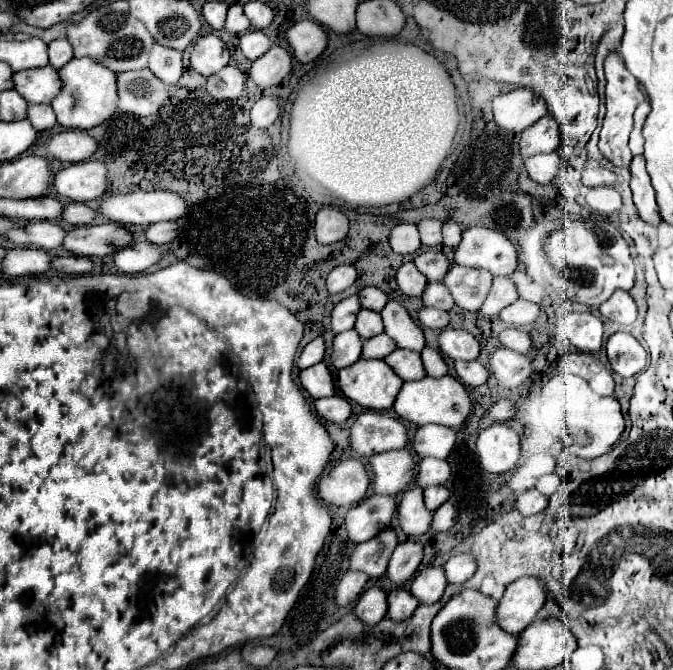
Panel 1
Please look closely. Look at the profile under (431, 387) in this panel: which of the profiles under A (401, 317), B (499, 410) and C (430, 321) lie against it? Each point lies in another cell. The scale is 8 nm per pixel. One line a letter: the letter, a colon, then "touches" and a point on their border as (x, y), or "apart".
A: apart
B: apart
C: apart

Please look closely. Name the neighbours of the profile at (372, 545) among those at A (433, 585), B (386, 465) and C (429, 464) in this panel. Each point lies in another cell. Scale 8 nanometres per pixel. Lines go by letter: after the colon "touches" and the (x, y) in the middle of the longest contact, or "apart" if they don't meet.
A: apart
B: apart
C: apart

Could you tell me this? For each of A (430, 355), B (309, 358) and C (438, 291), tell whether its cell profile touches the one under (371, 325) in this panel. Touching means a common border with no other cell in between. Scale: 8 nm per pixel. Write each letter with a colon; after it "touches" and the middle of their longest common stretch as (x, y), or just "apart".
A: apart
B: apart
C: apart

